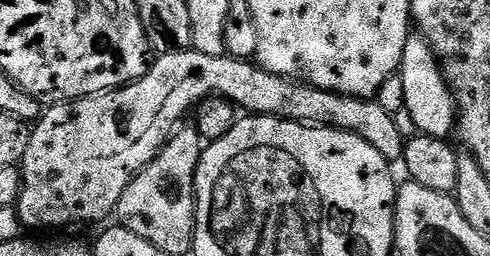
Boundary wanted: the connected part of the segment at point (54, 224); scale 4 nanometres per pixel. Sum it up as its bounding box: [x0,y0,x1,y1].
[16,51,406,229]

